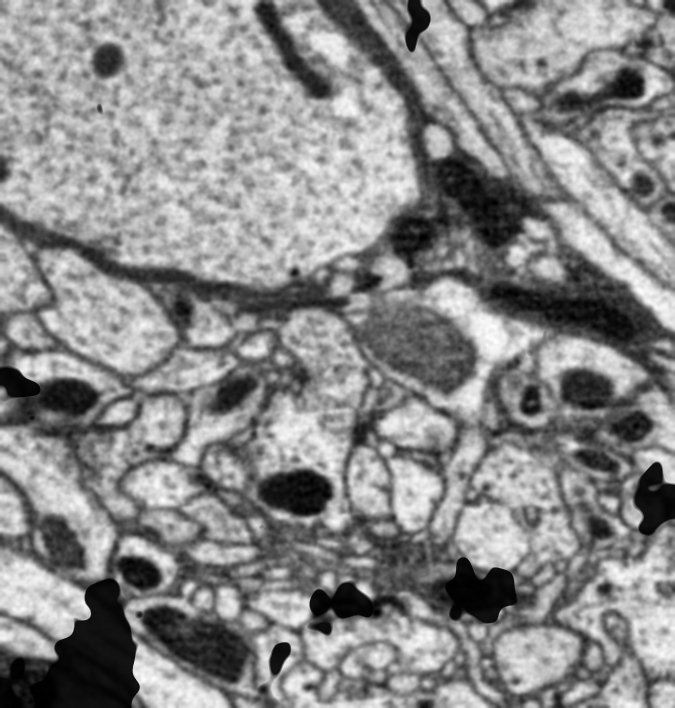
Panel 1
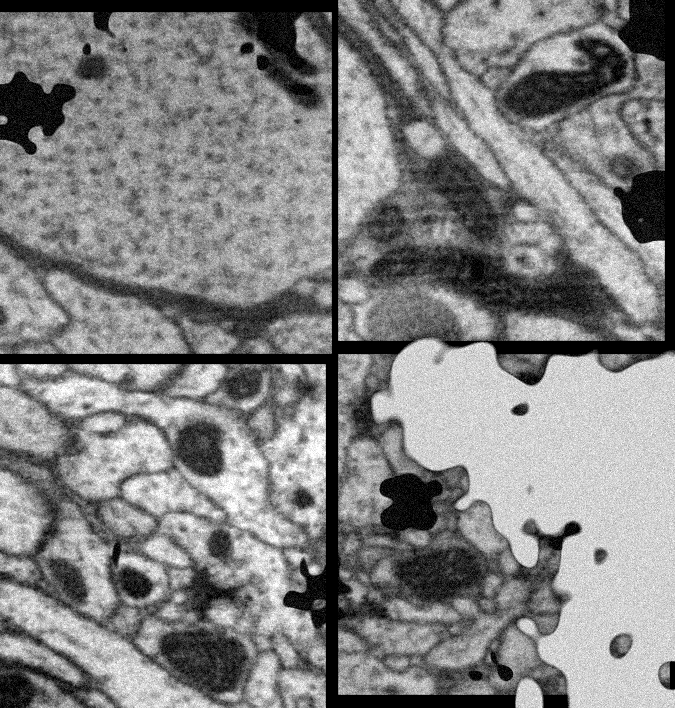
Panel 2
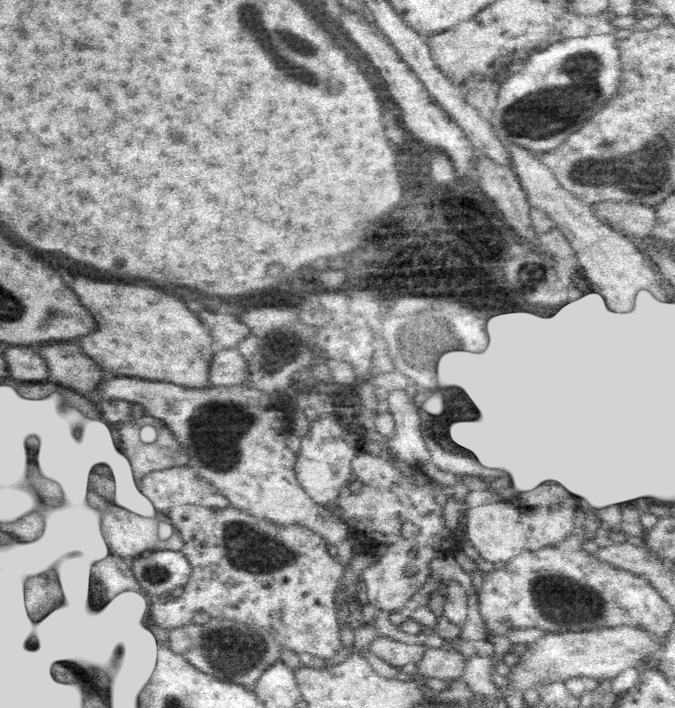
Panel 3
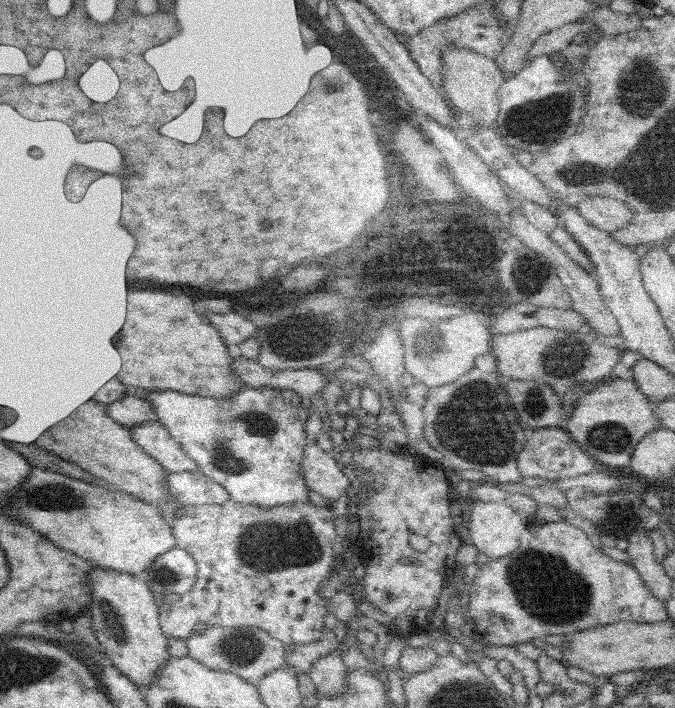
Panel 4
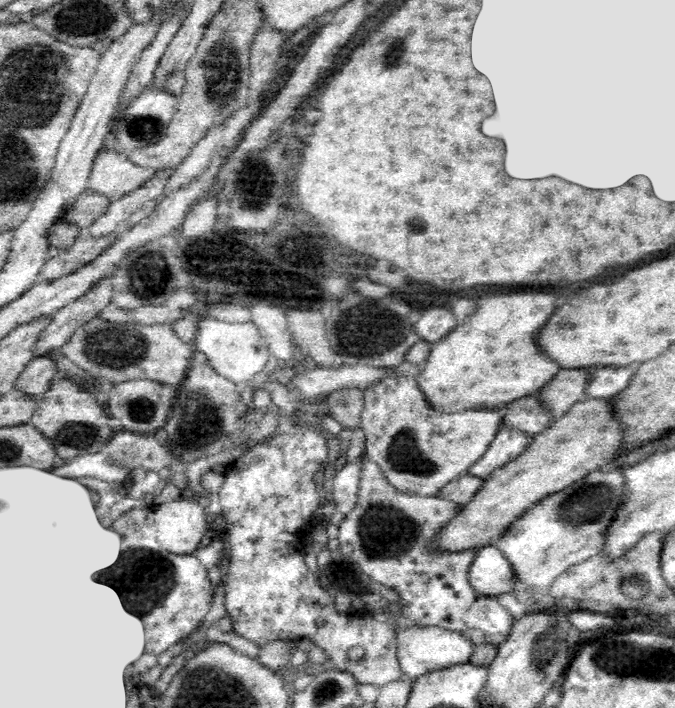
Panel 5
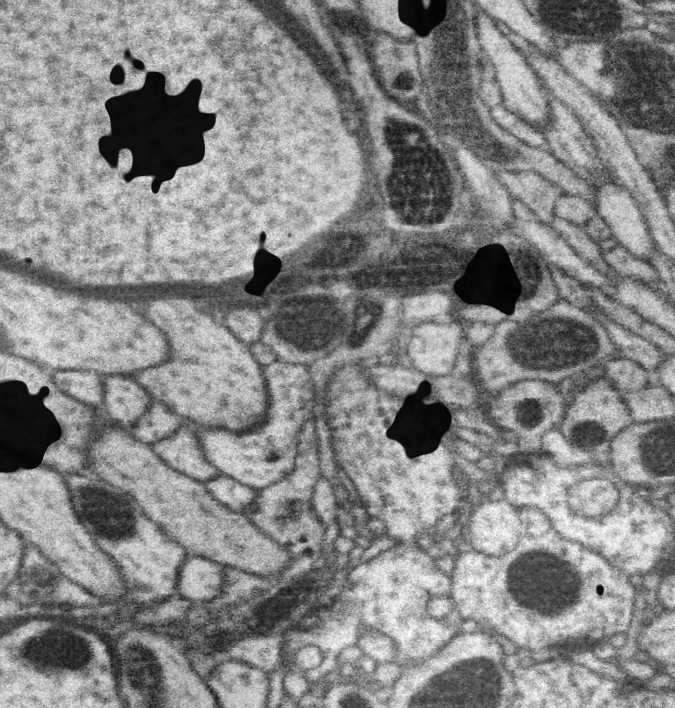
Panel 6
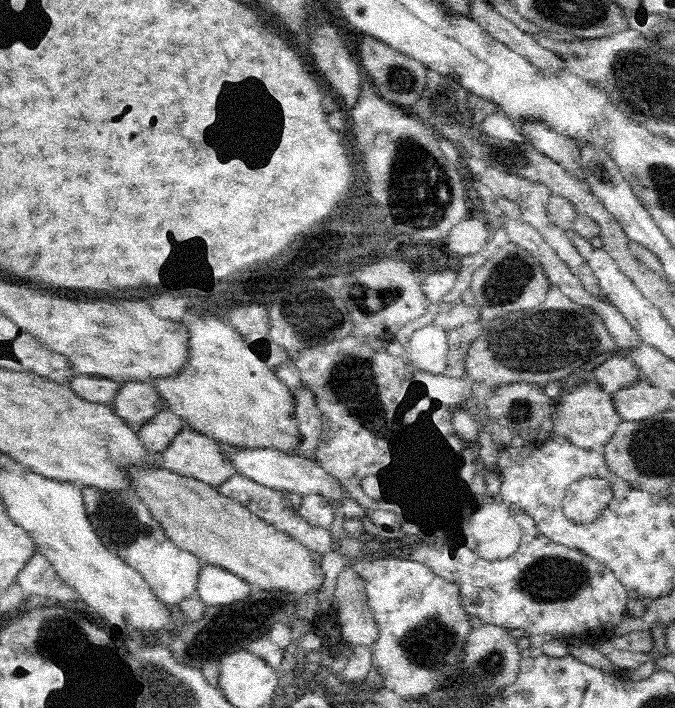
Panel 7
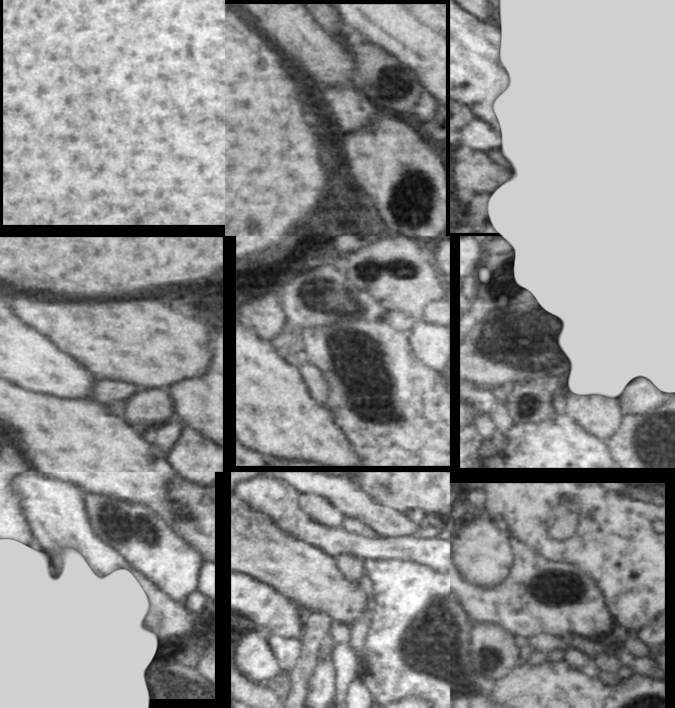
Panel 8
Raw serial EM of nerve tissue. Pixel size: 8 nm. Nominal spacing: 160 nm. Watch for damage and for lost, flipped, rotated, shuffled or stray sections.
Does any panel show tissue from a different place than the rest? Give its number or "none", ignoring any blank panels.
none

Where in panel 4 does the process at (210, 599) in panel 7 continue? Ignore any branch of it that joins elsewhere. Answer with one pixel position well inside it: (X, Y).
(176, 572)

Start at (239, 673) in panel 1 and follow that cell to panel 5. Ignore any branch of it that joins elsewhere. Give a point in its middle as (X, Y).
(420, 649)

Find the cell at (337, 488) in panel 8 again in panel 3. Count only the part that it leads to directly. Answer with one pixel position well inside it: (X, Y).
(236, 437)

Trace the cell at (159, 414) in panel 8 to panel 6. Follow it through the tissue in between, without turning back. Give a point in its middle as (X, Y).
(125, 402)

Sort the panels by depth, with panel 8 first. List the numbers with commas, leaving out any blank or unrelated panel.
8, 7, 6, 5, 4, 3, 2, 1

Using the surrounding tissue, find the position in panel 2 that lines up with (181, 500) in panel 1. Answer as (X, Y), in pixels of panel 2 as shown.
(169, 510)

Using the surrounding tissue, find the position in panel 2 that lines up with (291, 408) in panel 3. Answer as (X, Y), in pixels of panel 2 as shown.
(279, 418)

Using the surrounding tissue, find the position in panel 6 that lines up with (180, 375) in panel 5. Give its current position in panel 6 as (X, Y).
(494, 375)

